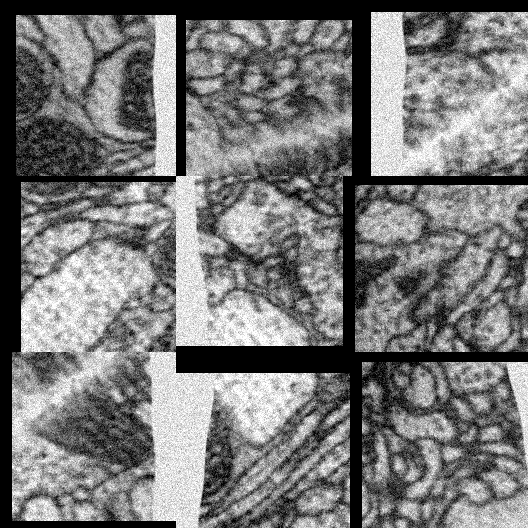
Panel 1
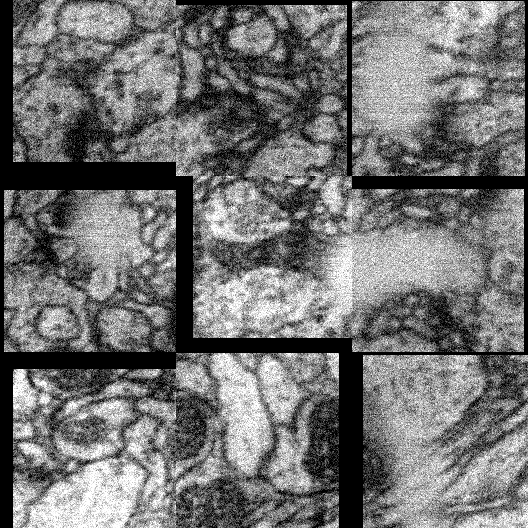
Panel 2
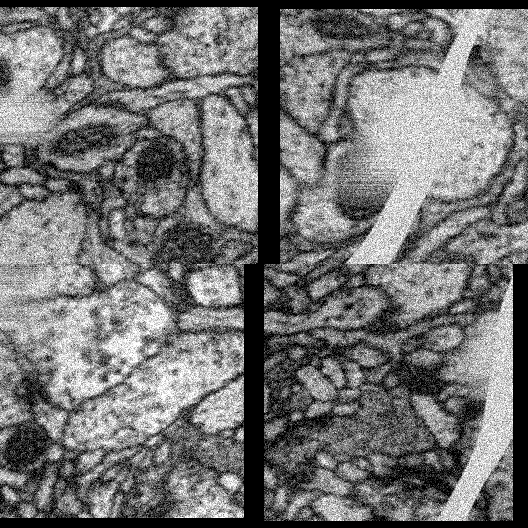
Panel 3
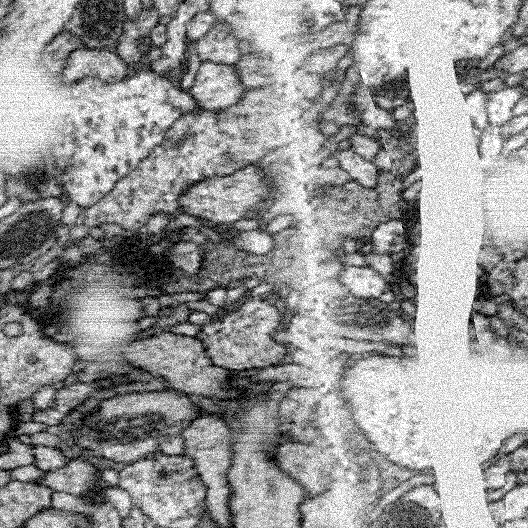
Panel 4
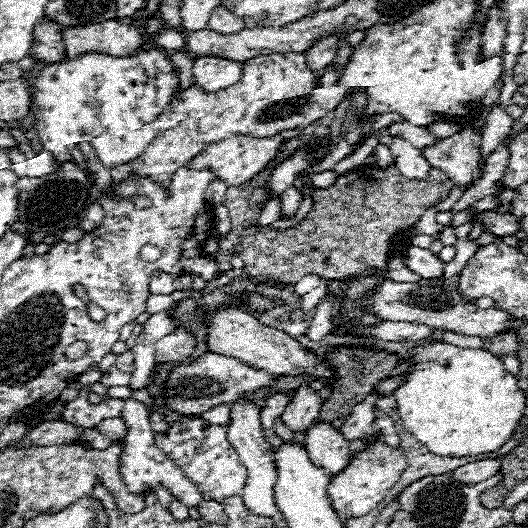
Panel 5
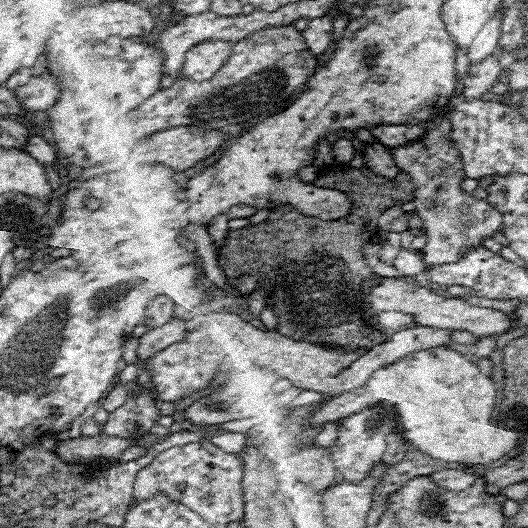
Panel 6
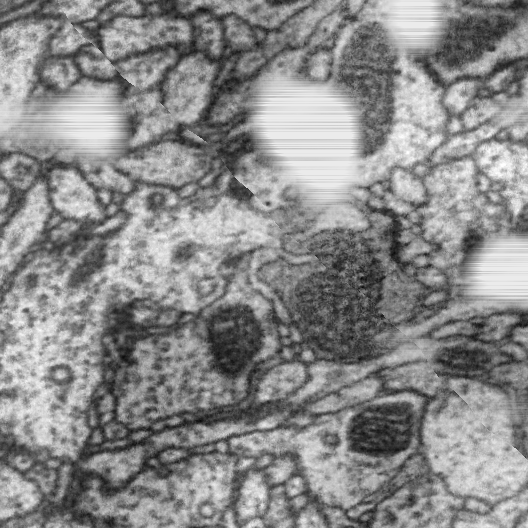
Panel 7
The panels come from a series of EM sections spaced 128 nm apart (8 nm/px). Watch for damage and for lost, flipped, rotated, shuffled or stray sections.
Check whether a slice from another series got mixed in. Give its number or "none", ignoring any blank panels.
none

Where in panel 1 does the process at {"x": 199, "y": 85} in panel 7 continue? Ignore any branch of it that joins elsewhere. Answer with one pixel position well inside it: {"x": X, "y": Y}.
{"x": 423, "y": 393}

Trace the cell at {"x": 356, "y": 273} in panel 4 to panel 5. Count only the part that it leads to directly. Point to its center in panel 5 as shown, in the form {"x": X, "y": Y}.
{"x": 420, "y": 261}

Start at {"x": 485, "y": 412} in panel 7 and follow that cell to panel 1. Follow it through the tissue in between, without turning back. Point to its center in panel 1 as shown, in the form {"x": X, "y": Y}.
{"x": 261, "y": 379}

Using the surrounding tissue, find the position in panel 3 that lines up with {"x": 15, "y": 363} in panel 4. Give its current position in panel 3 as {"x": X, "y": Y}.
{"x": 45, "y": 66}

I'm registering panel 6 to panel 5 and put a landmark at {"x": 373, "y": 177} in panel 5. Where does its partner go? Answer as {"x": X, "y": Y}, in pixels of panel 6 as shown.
{"x": 335, "y": 167}

